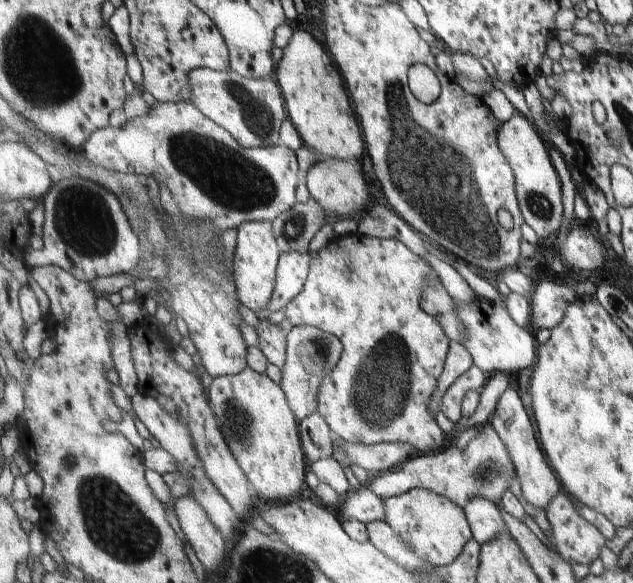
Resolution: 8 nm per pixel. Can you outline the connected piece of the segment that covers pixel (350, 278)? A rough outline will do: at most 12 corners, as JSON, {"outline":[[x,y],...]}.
{"outline":[[358,232],[286,308],[342,344],[320,414],[349,443],[452,444],[431,413],[441,277]]}

